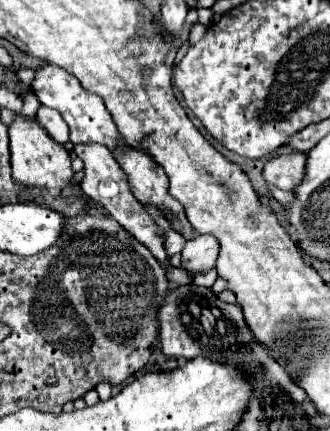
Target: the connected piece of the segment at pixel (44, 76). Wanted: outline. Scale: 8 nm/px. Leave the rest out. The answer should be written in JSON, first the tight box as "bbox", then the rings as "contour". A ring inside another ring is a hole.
{"bbox":[32,62,128,150],"contour":[[[44,62],[42,66],[36,68],[36,76],[32,80],[32,92],[38,96],[40,104],[48,106],[48,108],[56,108],[64,122],[70,128],[70,140],[72,144],[102,144],[108,150],[112,148],[126,148],[128,144],[124,142],[122,134],[118,132],[110,112],[104,106],[104,100],[98,94],[90,94],[88,90],[82,88],[80,80],[68,73],[64,68]]]}

